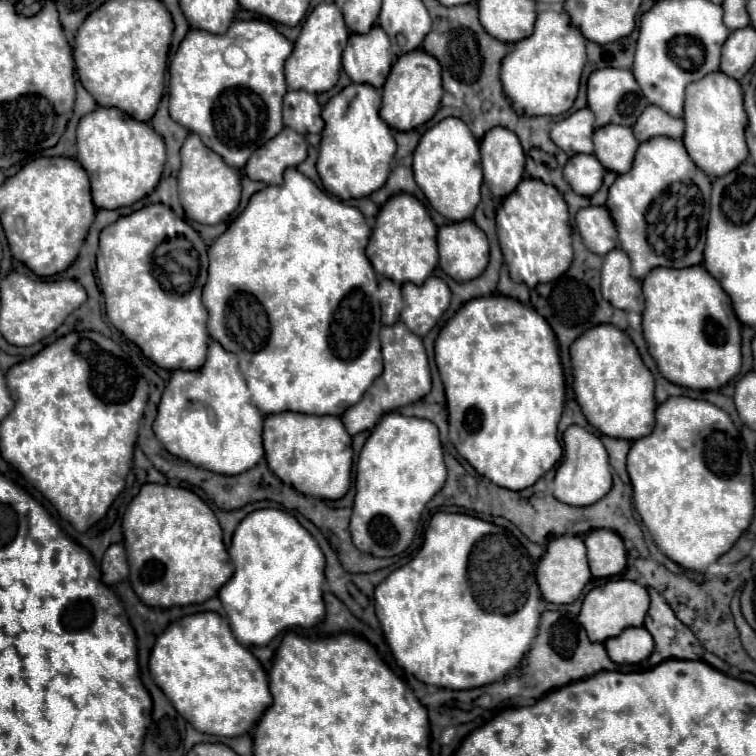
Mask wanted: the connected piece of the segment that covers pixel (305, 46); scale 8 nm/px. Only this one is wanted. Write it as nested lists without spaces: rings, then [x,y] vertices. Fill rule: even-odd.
[[[319,4],[307,16],[299,38],[295,40],[293,54],[285,62],[285,80],[289,90],[305,90],[305,92],[325,92],[331,90],[339,80],[341,70],[341,54],[347,44],[349,30],[343,22],[343,14],[335,4]]]

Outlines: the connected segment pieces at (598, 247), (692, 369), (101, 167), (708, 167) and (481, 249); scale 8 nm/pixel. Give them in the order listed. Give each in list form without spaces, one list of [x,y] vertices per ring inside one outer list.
[[[605,206],[581,208],[575,216],[575,222],[583,238],[583,244],[591,252],[605,256],[609,250],[617,246],[617,230]]]
[[[689,266],[681,270],[653,268],[643,280],[643,334],[649,346],[649,354],[657,362],[659,372],[673,384],[695,390],[717,390],[725,386],[741,370],[741,322],[733,314],[731,300],[723,292],[721,284],[701,266]]]
[[[97,106],[79,120],[77,160],[89,174],[97,208],[131,206],[157,186],[165,164],[165,142],[149,122],[137,122],[117,108]]]
[[[719,70],[705,78],[691,82],[685,90],[685,134],[683,142],[687,154],[707,176],[725,176],[735,170],[749,154],[745,144],[747,114],[743,110],[743,90],[735,78],[721,74]]]
[[[473,220],[449,222],[437,232],[439,266],[457,282],[477,278],[489,262],[489,242]]]

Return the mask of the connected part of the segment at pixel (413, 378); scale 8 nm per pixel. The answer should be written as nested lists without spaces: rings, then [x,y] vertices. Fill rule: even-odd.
[[[397,322],[393,326],[383,326],[379,332],[379,340],[381,340],[381,354],[383,354],[383,374],[373,382],[373,386],[369,386],[361,402],[345,410],[341,416],[345,430],[351,436],[363,430],[373,430],[373,426],[379,422],[379,418],[385,412],[417,402],[431,392],[431,374],[429,374],[427,354],[421,344],[421,338],[417,338],[417,334],[413,334],[403,322]]]

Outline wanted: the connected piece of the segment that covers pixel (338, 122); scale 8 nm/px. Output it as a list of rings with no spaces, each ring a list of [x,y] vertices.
[[[349,84],[323,106],[325,130],[321,132],[317,172],[323,188],[341,200],[369,196],[385,184],[391,172],[397,144],[391,128],[379,116],[379,106],[381,94],[369,84]]]

